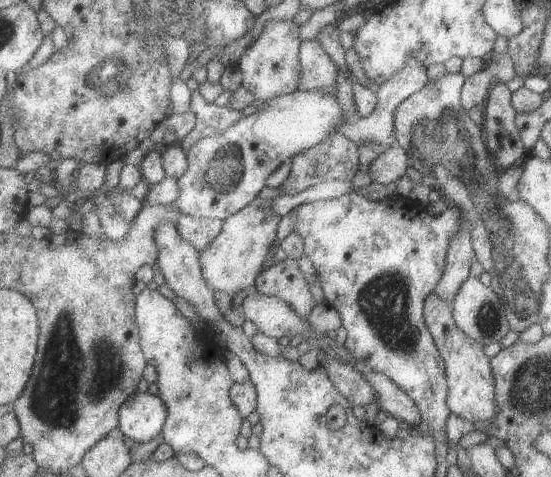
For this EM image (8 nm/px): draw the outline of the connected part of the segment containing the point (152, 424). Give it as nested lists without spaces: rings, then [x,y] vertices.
[[[137,393],[120,410],[119,428],[134,442],[146,443],[164,432],[168,406],[157,395]]]

